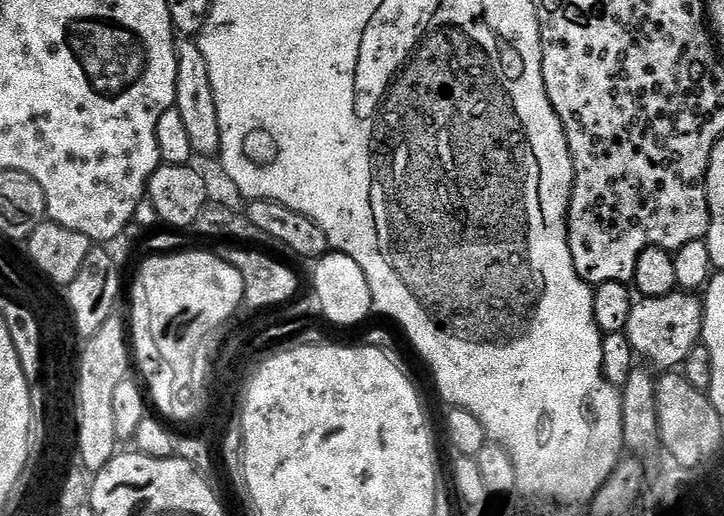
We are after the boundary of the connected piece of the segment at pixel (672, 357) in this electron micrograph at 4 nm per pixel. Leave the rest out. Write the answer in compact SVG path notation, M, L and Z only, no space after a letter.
M677 290L662 298L646 296L637 299L630 310L630 322L626 322L623 334L627 336L633 353L645 360L641 360L645 365L659 370L676 370L686 362L686 354L701 343L703 325L701 297L688 290Z

